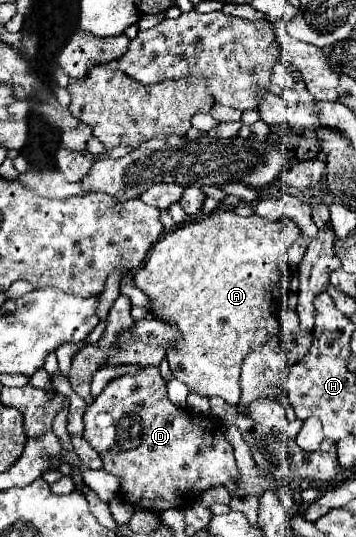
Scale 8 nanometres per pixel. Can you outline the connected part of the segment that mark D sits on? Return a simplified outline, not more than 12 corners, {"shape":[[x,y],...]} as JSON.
{"shape":[[157,367],[87,407],[85,441],[154,513],[239,495],[217,419],[173,405]]}

